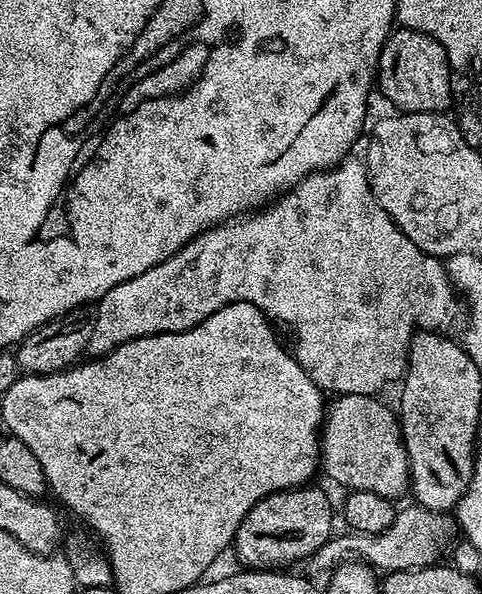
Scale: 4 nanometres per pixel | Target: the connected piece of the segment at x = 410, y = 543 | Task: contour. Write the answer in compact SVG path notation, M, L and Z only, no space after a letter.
M409 505L395 514L392 525L388 525L388 529L384 529L378 535L369 535L368 533L360 533L359 531L347 530L346 535L341 533L335 534L320 549L316 549L316 553L312 556L312 564L318 571L329 573L334 568L347 561L357 561L367 564L379 572L389 573L392 571L411 571L417 567L432 567L439 562L438 559L442 555L442 550L446 546L451 546L454 531L456 535L456 523L447 512L429 511L427 507L419 507L417 505Z

